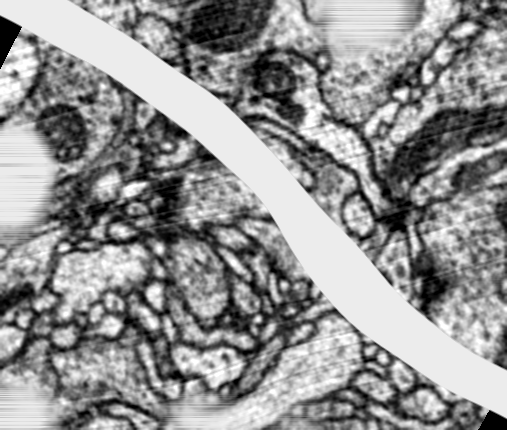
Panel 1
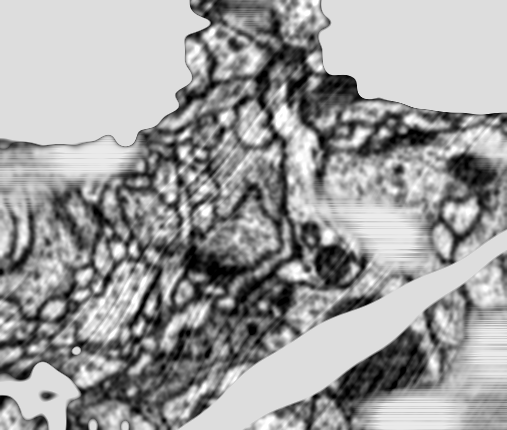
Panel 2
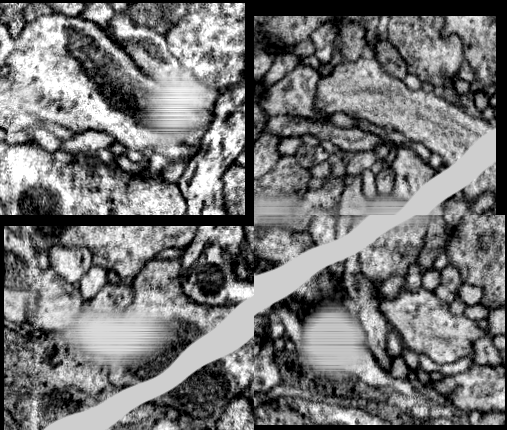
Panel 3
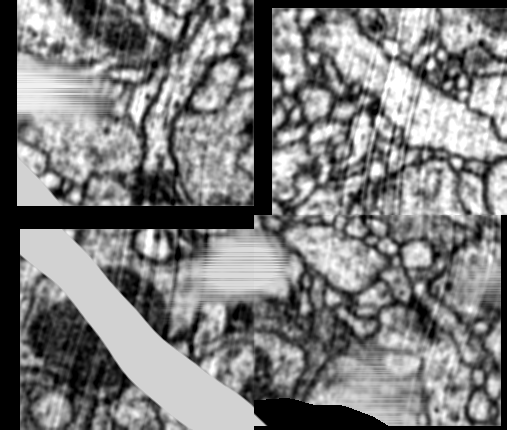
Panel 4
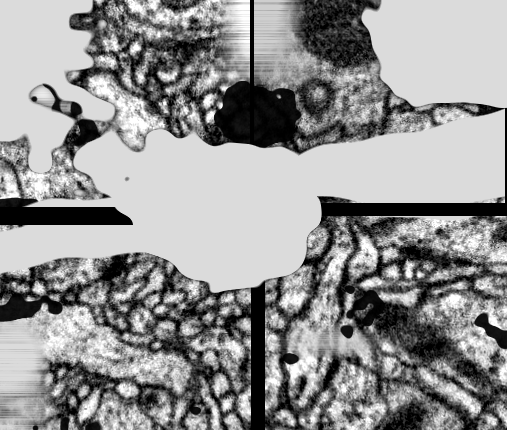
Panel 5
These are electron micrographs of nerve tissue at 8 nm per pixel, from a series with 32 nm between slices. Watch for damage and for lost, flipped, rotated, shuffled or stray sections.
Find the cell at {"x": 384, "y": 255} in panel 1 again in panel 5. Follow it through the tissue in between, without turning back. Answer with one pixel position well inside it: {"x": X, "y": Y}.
{"x": 232, "y": 357}

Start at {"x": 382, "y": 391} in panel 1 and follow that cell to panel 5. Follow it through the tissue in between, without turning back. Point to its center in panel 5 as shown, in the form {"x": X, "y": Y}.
{"x": 196, "y": 424}

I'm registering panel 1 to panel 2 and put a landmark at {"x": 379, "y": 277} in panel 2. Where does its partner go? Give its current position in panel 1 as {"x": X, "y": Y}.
{"x": 286, "y": 33}

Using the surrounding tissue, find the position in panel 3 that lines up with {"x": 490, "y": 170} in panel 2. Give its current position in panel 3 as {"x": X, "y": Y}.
{"x": 22, "y": 209}

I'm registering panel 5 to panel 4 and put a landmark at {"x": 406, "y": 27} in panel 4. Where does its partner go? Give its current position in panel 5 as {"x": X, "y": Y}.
{"x": 115, "y": 415}

